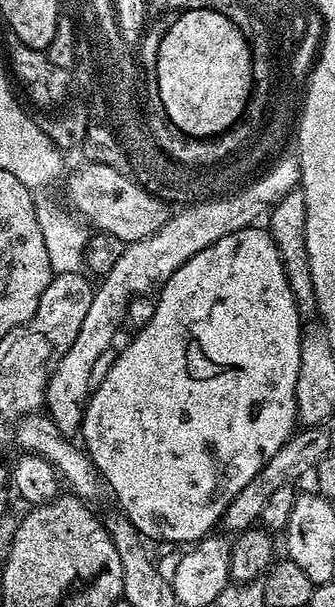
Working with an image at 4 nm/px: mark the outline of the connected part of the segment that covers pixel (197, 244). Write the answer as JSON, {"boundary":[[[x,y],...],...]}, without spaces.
{"boundary":[[[292,161],[283,162],[274,170],[274,174],[246,191],[246,194],[239,195],[238,199],[232,199],[230,203],[198,206],[197,210],[186,207],[175,210],[159,231],[135,243],[126,244],[124,253],[120,253],[120,261],[116,261],[112,273],[101,276],[99,283],[102,284],[94,287],[92,305],[88,305],[88,313],[80,325],[80,333],[76,333],[76,341],[68,345],[68,353],[60,357],[46,386],[46,413],[65,436],[73,436],[81,428],[84,404],[92,389],[92,363],[98,360],[104,349],[108,349],[115,342],[114,334],[117,333],[118,326],[123,326],[130,299],[135,296],[153,296],[161,291],[168,277],[172,277],[172,273],[176,273],[176,269],[180,269],[184,261],[200,253],[200,249],[220,241],[220,237],[257,224],[262,214],[261,219],[271,212],[286,194],[295,190],[299,183],[298,166]]]}

